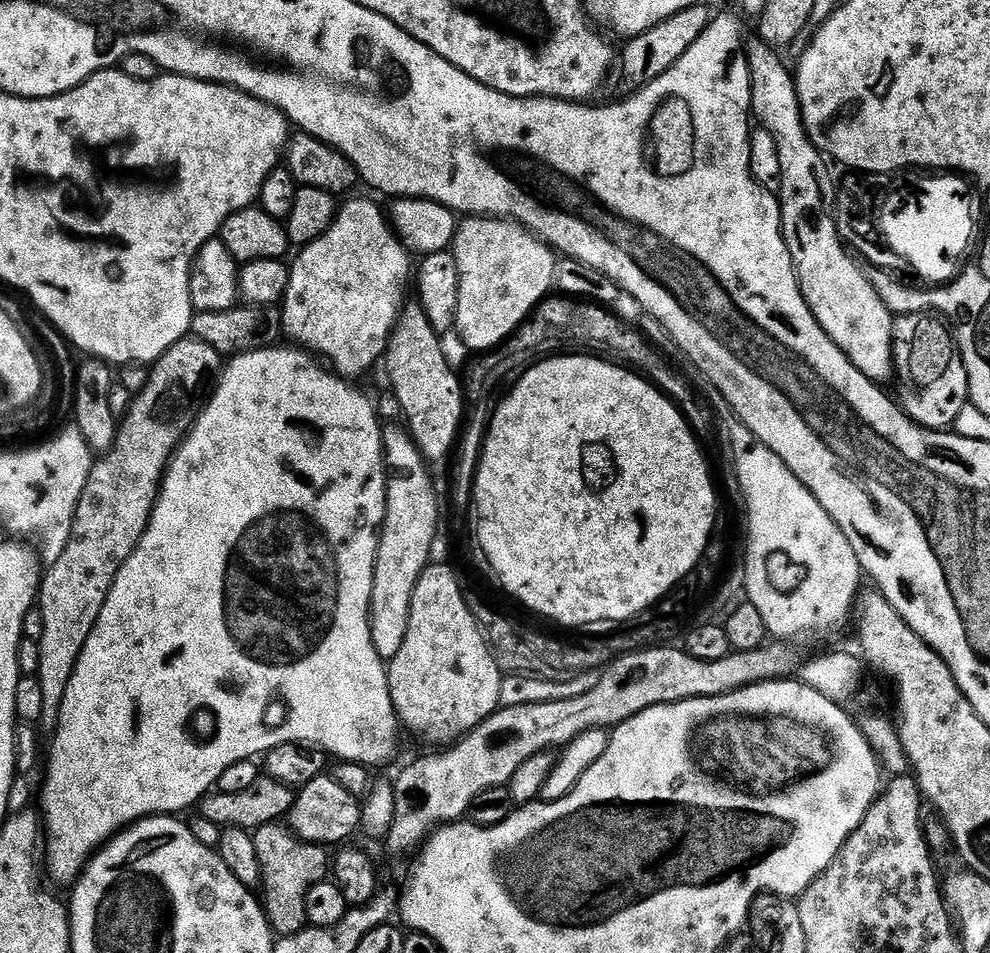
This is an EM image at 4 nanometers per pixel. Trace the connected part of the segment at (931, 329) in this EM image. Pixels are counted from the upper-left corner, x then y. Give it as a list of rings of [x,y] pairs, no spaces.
[[[932,314],[916,315],[897,315],[892,325],[892,358],[898,380],[900,376],[898,403],[920,427],[948,430],[970,403],[966,366],[949,325]]]

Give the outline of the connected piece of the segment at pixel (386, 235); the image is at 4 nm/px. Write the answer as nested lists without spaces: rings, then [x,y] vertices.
[[[352,200],[345,208],[343,205],[326,234],[312,244],[303,245],[299,252],[296,265],[291,265],[288,293],[282,301],[284,332],[313,353],[321,357],[329,356],[341,373],[356,378],[359,372],[374,367],[379,360],[381,363],[387,353],[398,321],[405,311],[404,295],[408,292],[408,279],[412,280],[414,276],[414,260],[412,264],[409,249],[394,231],[385,210],[383,212],[372,200]]]

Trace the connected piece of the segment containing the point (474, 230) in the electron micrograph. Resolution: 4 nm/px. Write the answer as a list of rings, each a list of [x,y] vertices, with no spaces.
[[[468,218],[465,220],[468,221],[466,221],[465,224],[463,221],[463,223],[459,225],[454,241],[454,255],[460,270],[460,294],[458,296],[458,314],[456,315],[455,331],[457,333],[460,332],[461,338],[464,339],[465,346],[473,348],[473,353],[483,354],[503,344],[504,341],[531,316],[532,309],[553,291],[558,260],[554,255],[553,249],[549,248],[539,236],[529,232],[523,224],[518,224],[511,218]]]

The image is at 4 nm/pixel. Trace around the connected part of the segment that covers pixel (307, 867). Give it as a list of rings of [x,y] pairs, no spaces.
[[[287,823],[267,824],[254,832],[254,850],[258,850],[262,907],[277,937],[295,936],[304,931],[306,918],[306,890],[330,872],[330,856],[321,845],[302,840]]]

